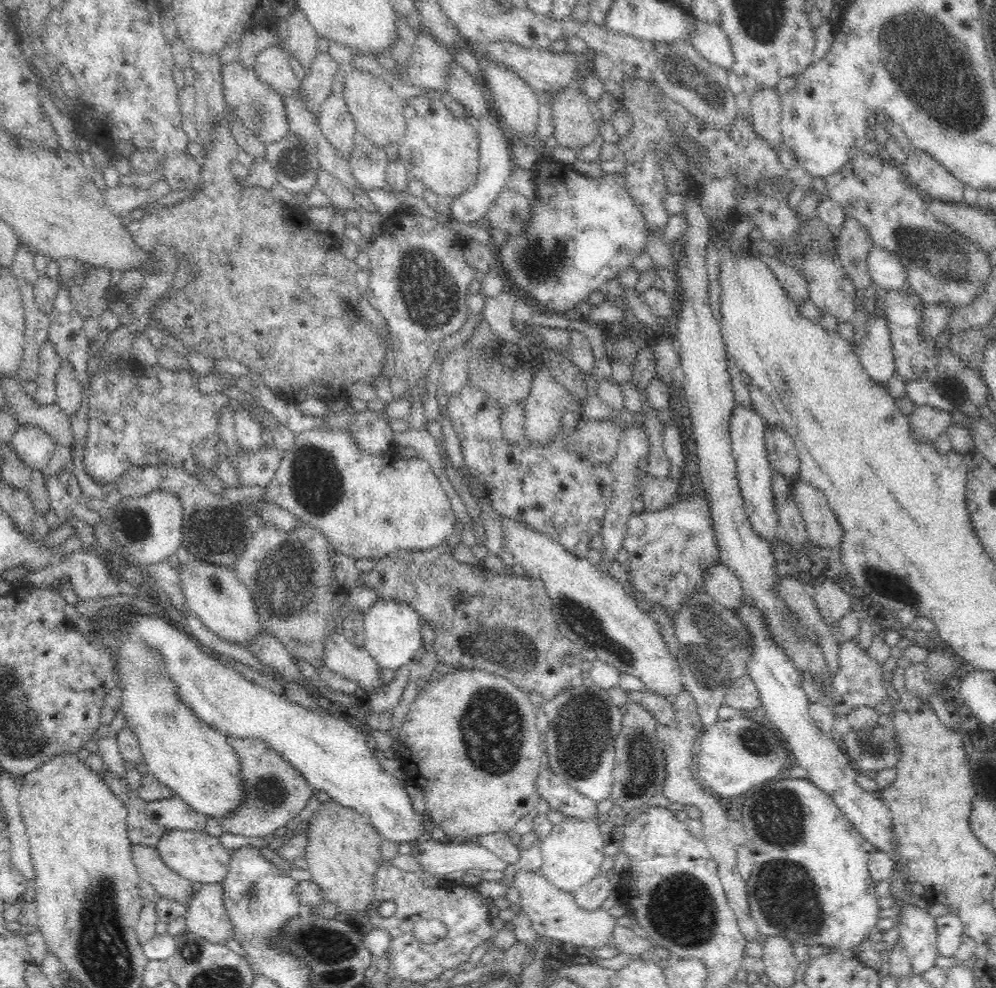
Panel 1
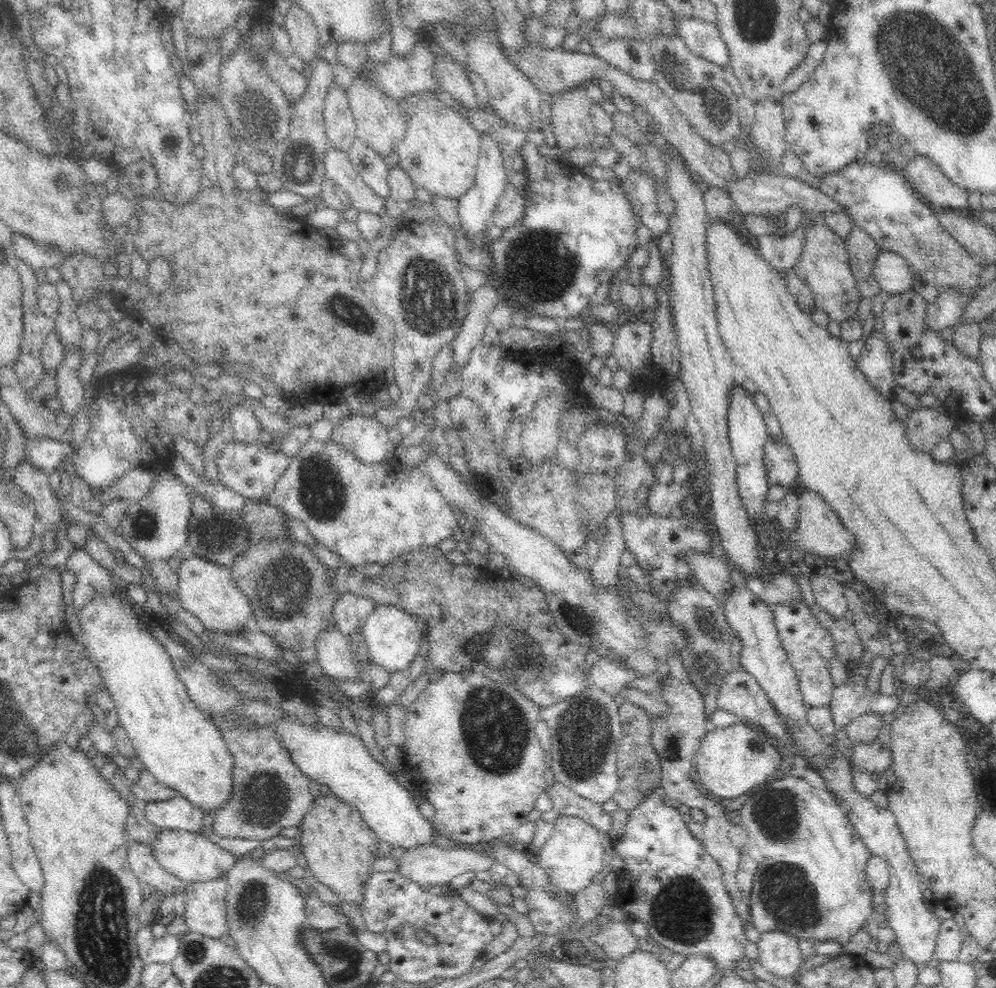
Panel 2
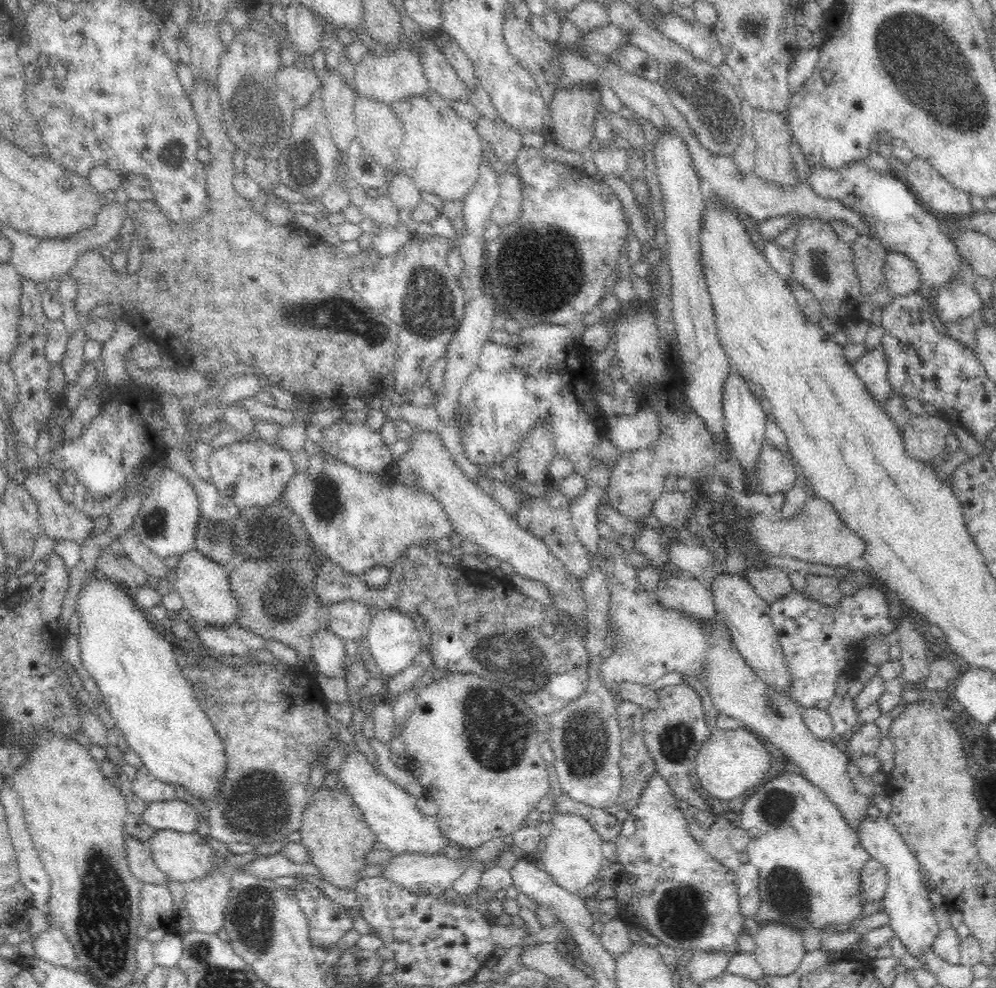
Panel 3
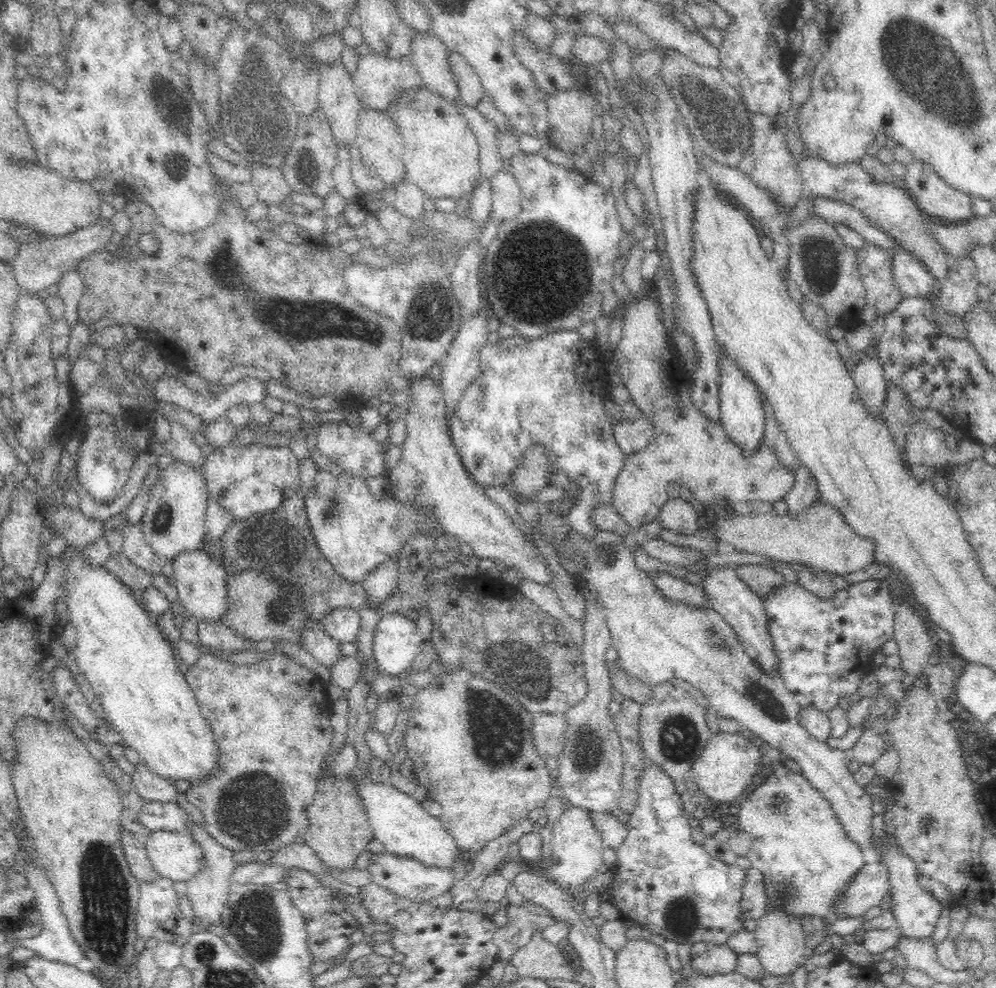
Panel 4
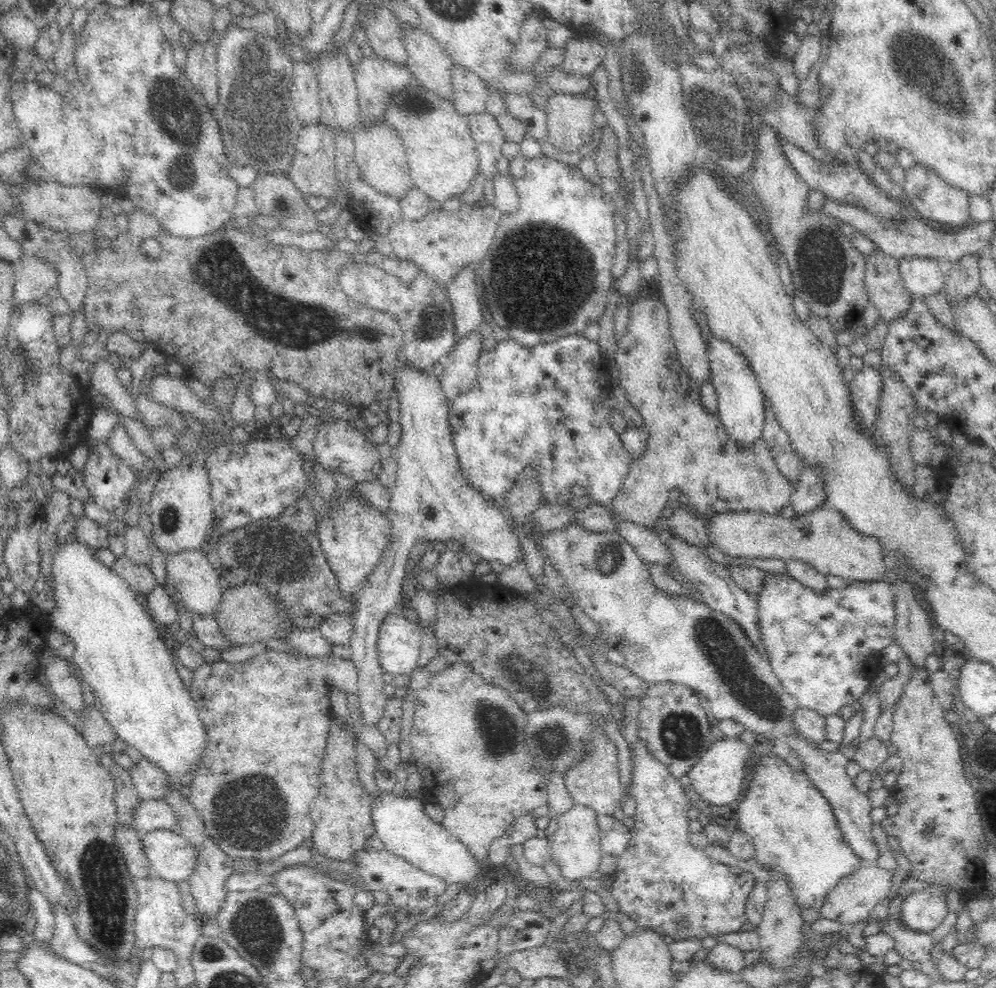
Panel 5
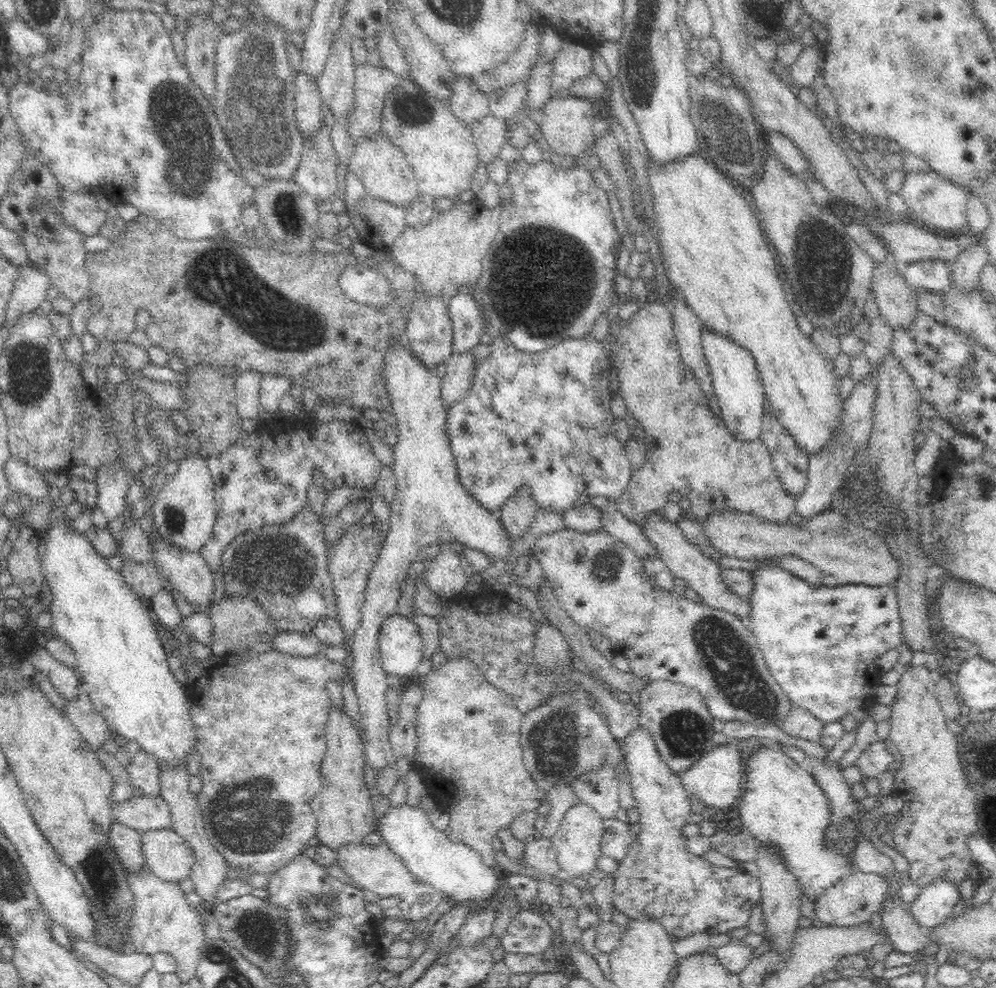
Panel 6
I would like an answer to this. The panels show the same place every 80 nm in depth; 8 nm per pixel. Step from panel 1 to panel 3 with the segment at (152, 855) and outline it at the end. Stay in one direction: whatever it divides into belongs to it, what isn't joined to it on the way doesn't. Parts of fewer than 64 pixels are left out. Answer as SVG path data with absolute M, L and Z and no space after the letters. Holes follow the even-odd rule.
M124 836L124 847L126 847L126 858L131 873L141 883L163 884L168 882L166 875L158 869L152 860L150 849L143 842Z

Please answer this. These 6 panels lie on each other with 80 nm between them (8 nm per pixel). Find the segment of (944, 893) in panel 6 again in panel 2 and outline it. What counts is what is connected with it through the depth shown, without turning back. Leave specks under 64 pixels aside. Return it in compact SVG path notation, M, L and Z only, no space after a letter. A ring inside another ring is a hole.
M836 754L836 760L823 770L821 777L826 782L827 789L833 793L835 799L845 809L847 817L854 827L855 834L859 838L871 856L884 859L888 863L889 883L885 889L885 915L887 924L896 935L899 945L899 953L906 959L910 959L915 965L923 966L929 960L934 959L934 948L939 934L939 926L942 919L928 910L928 901L924 898L924 885L916 868L911 853L908 852L906 841L903 839L895 816L890 809L880 809L874 805L870 797L860 795L852 786L851 763L842 754Z

